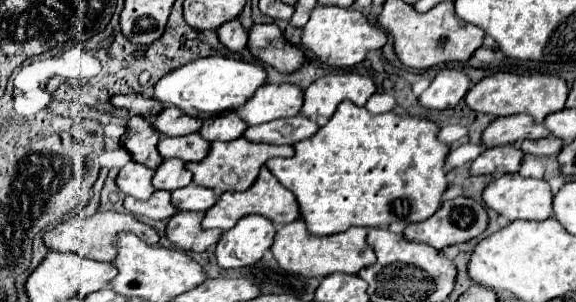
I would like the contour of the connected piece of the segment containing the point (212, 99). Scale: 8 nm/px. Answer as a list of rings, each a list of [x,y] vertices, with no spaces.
[[[216,55],[216,57],[196,59],[164,75],[154,85],[154,99],[166,105],[176,105],[190,117],[204,119],[222,111],[232,111],[236,107],[242,107],[242,103],[246,103],[246,99],[252,99],[254,91],[266,85],[266,81],[268,81],[268,73],[262,65]]]

